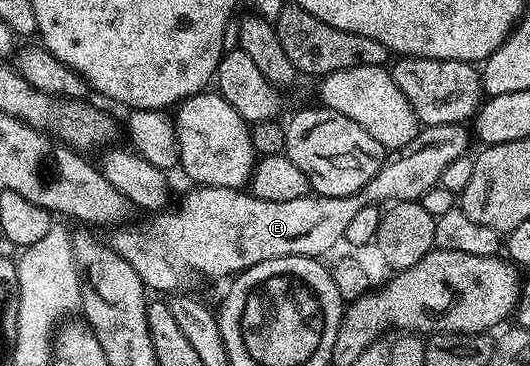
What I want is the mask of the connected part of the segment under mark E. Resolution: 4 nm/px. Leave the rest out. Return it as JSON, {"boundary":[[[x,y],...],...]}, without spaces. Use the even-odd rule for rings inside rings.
{"boundary":[[[461,123],[452,125],[423,126],[418,136],[408,145],[391,150],[385,156],[380,169],[358,191],[346,197],[324,197],[313,193],[300,197],[296,201],[264,201],[242,189],[233,187],[195,186],[182,199],[178,208],[167,210],[153,216],[151,223],[142,223],[139,227],[127,226],[113,232],[112,246],[132,269],[142,278],[151,292],[170,291],[174,287],[174,271],[200,271],[204,275],[227,275],[233,277],[246,271],[260,261],[289,255],[309,255],[326,257],[337,243],[344,240],[344,229],[352,222],[352,216],[359,209],[375,205],[389,205],[395,201],[418,201],[428,189],[439,186],[444,169],[456,161],[456,157],[467,154],[471,149],[472,135]]]}

